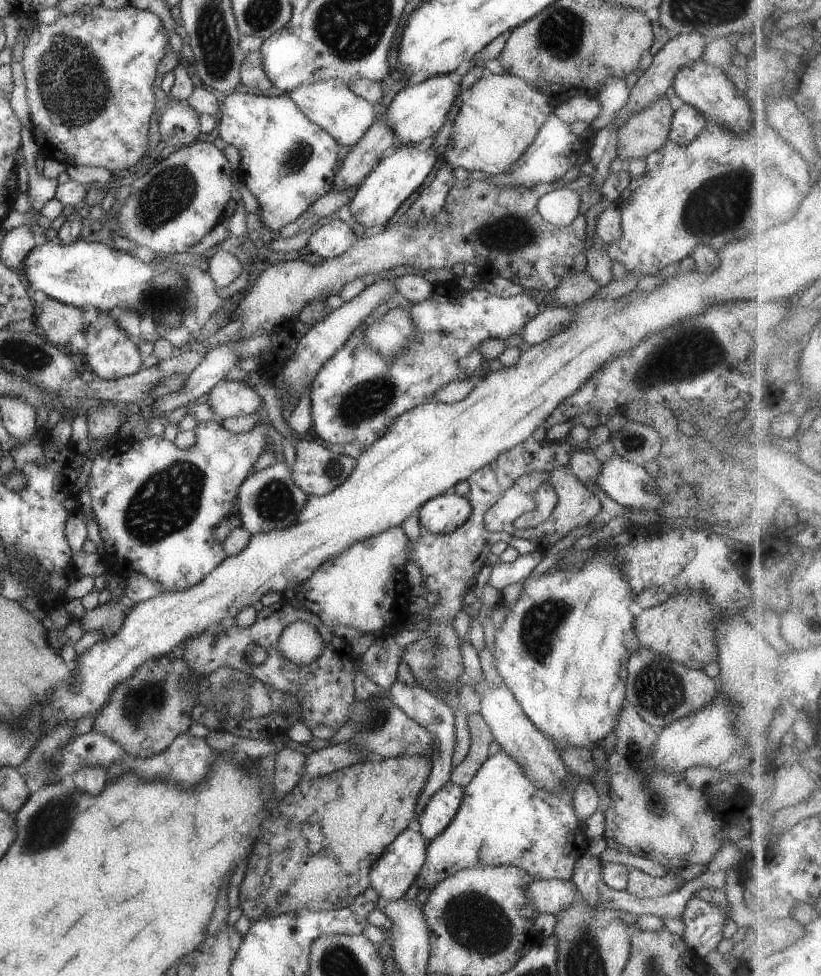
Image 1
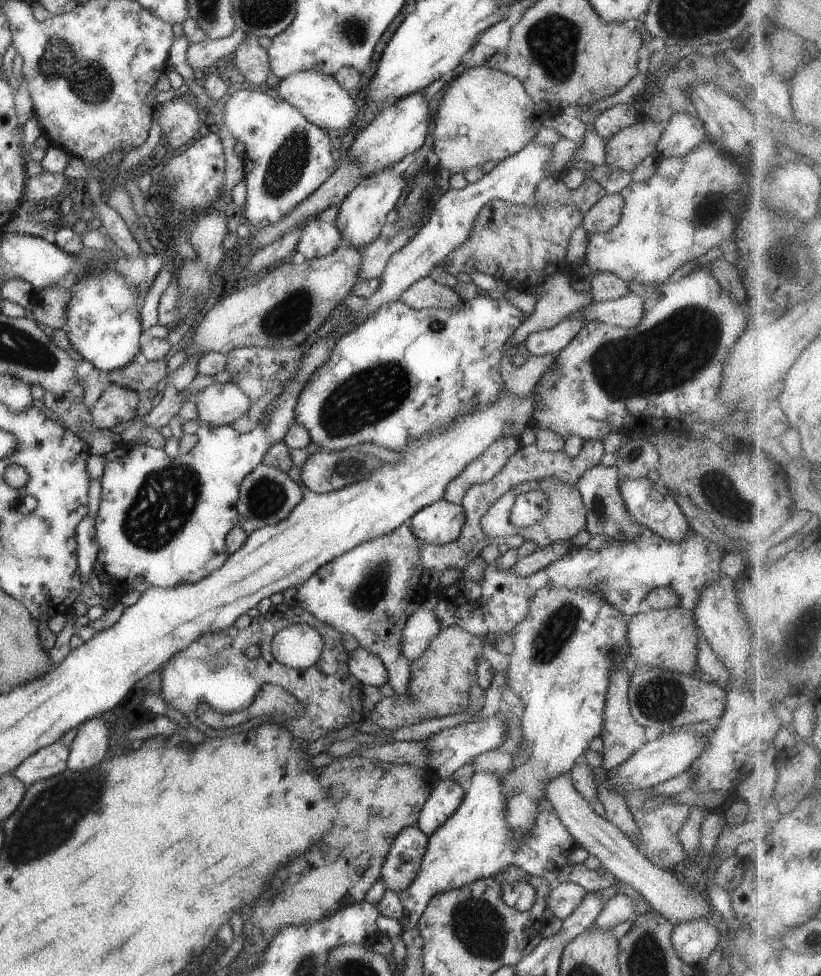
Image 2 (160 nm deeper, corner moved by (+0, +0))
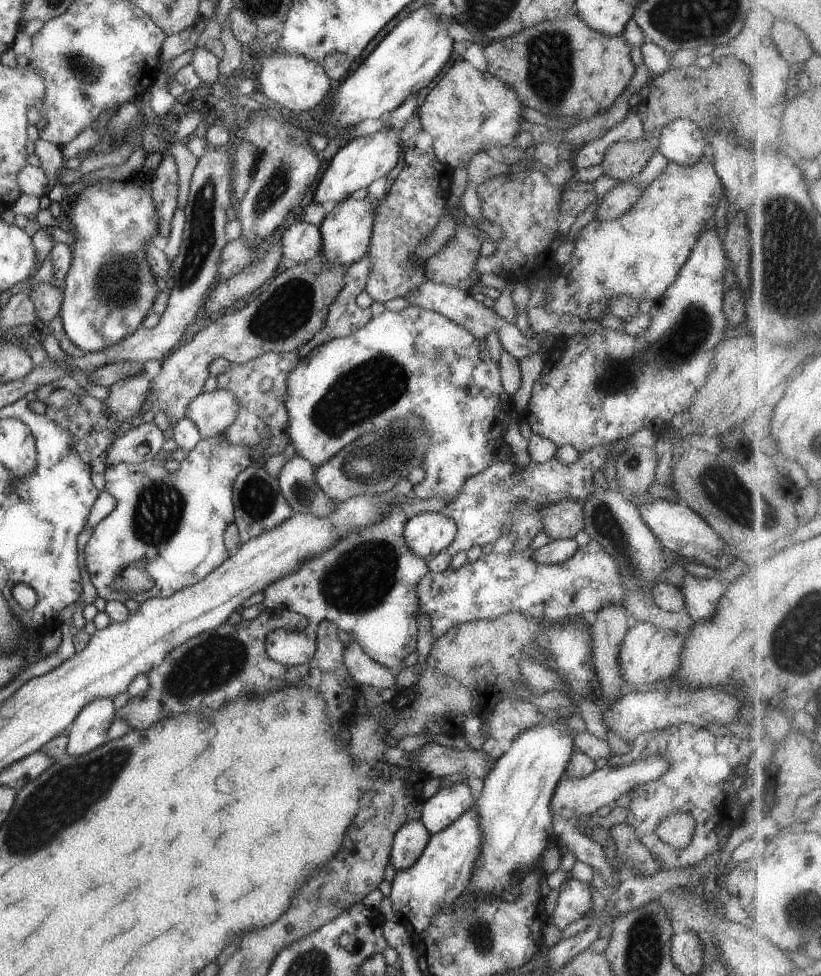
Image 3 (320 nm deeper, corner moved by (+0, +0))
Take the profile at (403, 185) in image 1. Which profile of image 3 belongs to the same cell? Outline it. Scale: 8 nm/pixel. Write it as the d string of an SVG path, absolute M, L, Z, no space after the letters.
M367 196L358 198L358 200L348 197L329 208L322 224L318 226L322 233L321 255L324 263L347 269L351 264L367 256L375 208L380 201Z

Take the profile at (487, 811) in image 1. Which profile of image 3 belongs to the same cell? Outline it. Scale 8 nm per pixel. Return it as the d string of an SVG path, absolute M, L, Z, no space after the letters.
M474 804L449 827L431 835L426 848L410 868L396 872L389 899L397 922L410 935L426 930L440 911L449 907L460 895L464 896L481 849L481 828L478 823Z

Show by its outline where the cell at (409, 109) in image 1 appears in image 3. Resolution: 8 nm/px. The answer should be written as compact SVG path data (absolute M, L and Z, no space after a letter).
M378 126L372 134L356 137L347 146L342 147L330 160L328 168L324 170L320 182L313 193L313 202L328 207L341 203L344 199L352 196L353 192L368 186L387 176L388 172L398 164L400 158L399 131Z

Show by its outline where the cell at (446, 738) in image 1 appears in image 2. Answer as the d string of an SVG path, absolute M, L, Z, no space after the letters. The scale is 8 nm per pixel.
M405 523L391 533L363 542L348 552L341 554L322 565L314 574L298 586L291 586L282 591L282 604L288 608L300 605L320 622L335 628L341 634L350 634L358 641L360 648L366 649L384 663L394 692L400 697L407 697L411 677L411 661L402 652L402 631L414 611L423 604L424 595L418 586L424 566L421 564L420 542Z

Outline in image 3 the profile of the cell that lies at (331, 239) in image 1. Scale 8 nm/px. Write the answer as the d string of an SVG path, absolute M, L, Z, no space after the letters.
M295 220L283 228L277 237L281 244L283 258L301 263L321 254L322 233L319 227Z

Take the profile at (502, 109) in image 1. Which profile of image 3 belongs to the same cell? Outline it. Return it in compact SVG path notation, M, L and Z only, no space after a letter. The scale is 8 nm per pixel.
M457 60L447 69L418 112L423 130L432 136L436 158L455 169L466 167L474 154L484 150L485 143L509 145L520 132L525 108L512 87L492 74L476 69L472 63Z

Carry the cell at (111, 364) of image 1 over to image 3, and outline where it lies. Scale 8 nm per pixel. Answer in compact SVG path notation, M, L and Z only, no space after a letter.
M137 173L124 180L102 179L94 184L88 183L78 190L80 193L75 196L67 212L67 225L75 240L70 247L71 265L62 286L64 298L59 316L68 338L86 353L107 349L133 335L159 292L145 248L150 241L158 238L161 220L152 196L151 176L140 173L146 180L139 183L132 179L137 177Z

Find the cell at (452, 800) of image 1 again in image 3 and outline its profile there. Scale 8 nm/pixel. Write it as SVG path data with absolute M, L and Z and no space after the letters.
M466 782L442 787L424 802L419 820L431 835L435 835L470 809L475 798Z

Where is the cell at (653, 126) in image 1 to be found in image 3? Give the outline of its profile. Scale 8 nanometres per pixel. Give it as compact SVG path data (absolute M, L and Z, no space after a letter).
M645 136L644 139L633 143L612 143L602 157L600 165L603 174L624 183L638 176L654 154L648 141L649 138Z

